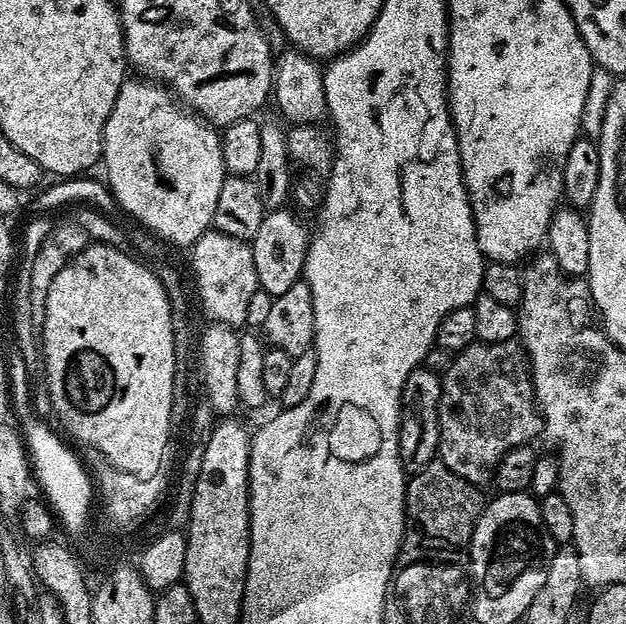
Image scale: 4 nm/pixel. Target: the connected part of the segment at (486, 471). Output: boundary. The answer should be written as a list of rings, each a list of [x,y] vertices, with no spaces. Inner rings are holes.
[[[517,341],[504,343],[482,343],[467,345],[453,355],[453,364],[441,375],[439,393],[439,445],[440,462],[459,477],[474,485],[482,485],[494,478],[498,463],[511,449],[532,444],[533,438],[543,431],[541,413],[537,409],[537,398],[533,392],[533,377],[524,350]]]

